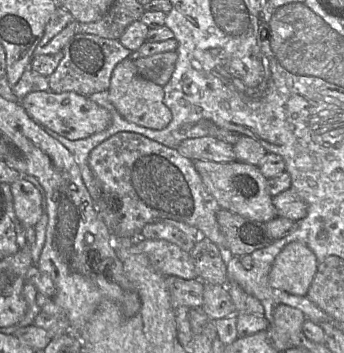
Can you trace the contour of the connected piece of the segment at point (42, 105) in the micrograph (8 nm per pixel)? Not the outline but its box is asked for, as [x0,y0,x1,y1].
[18,91,112,140]

